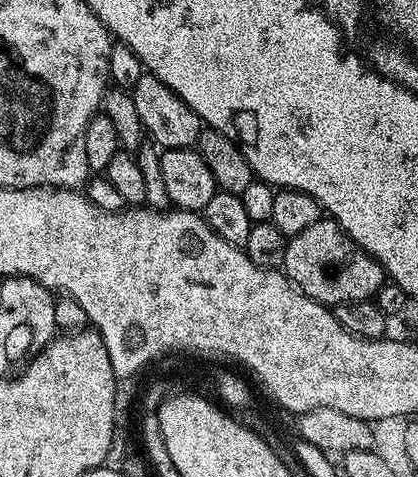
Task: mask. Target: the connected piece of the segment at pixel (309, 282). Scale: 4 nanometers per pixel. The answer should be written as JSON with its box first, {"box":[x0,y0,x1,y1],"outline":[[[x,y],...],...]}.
{"box":[281,216,387,308],"outline":[[[320,216],[317,224],[309,224],[305,232],[297,232],[297,236],[287,239],[281,270],[300,294],[328,308],[345,304],[345,300],[372,299],[387,280],[383,266],[326,216]]]}

